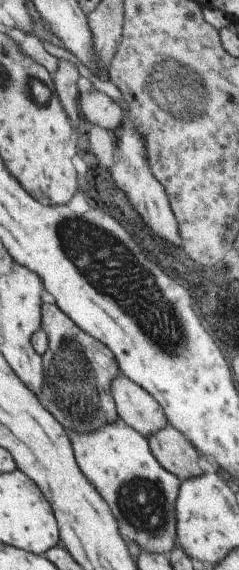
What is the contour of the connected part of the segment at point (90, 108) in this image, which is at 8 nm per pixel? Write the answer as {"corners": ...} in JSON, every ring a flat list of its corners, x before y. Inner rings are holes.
{"corners":[[94,90,80,95,82,115,91,123,114,132,123,125,128,113,109,95]]}

